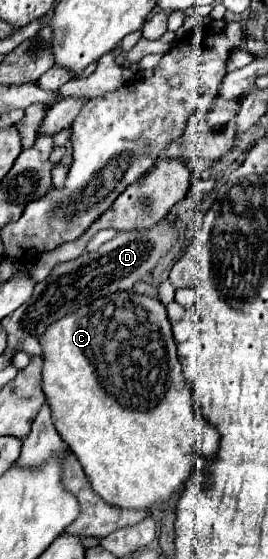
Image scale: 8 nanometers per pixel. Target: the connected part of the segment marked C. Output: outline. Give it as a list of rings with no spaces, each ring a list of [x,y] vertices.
[[[134,290],[96,298],[50,324],[38,340],[44,358],[44,394],[52,410],[52,422],[62,440],[78,456],[96,494],[108,504],[152,510],[184,488],[194,464],[200,464],[200,450],[204,450],[204,462],[212,462],[218,432],[196,416],[194,394],[186,386],[166,308],[158,298],[136,294]]]

